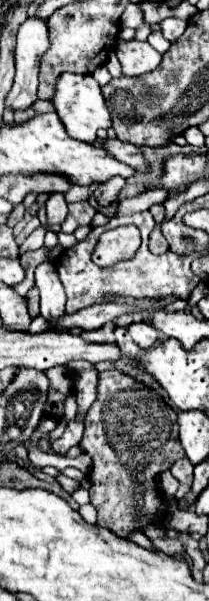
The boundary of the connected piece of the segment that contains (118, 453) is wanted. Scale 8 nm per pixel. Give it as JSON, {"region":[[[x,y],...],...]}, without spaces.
{"region":[[[120,369],[104,371],[98,377],[100,377],[98,399],[92,403],[92,407],[88,411],[86,431],[80,441],[80,447],[94,461],[94,465],[88,473],[88,479],[92,481],[90,503],[98,511],[98,523],[102,527],[108,527],[108,531],[112,531],[114,535],[126,537],[132,529],[150,525],[158,513],[166,515],[166,507],[162,501],[162,493],[158,491],[156,479],[162,471],[170,469],[176,459],[184,457],[184,449],[180,447],[180,441],[178,441],[176,411],[156,391],[152,391],[144,383],[132,379],[130,375],[122,373]]]}

